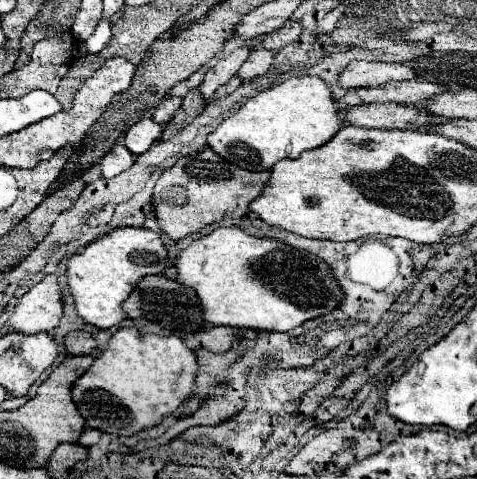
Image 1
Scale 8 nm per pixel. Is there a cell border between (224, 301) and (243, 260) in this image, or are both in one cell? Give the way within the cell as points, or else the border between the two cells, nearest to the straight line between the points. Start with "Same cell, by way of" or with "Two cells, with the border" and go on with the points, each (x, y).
Same cell, by way of (228, 297)

